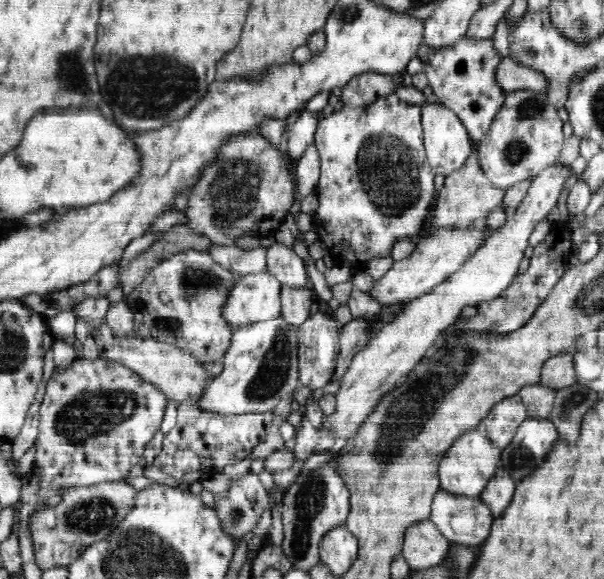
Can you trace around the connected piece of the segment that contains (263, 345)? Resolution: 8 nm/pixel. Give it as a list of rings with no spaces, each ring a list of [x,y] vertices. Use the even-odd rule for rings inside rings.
[[[281,315],[275,319],[259,320],[236,329],[225,353],[223,370],[212,378],[202,393],[201,408],[204,413],[215,415],[245,415],[245,413],[273,412],[275,406],[297,388],[299,375],[297,327],[286,322]]]

